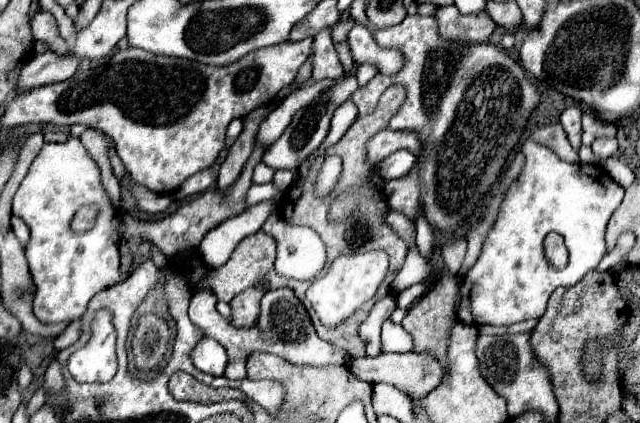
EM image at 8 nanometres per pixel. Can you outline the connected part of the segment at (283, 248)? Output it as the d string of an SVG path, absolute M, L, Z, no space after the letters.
M272 212L262 226L262 232L266 232L277 242L277 261L274 267L280 276L294 280L312 280L322 272L326 264L326 248L314 230L302 226L290 226L280 218L278 212Z

